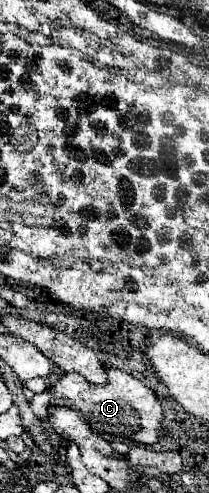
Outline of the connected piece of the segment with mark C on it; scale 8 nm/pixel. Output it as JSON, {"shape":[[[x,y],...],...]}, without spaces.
{"shape":[[[109,368],[107,370],[107,384],[105,386],[97,386],[87,382],[81,374],[65,374],[57,384],[51,386],[51,390],[45,390],[43,394],[37,394],[31,400],[33,412],[43,418],[45,410],[49,404],[55,404],[57,398],[69,398],[69,404],[79,410],[89,424],[103,434],[111,434],[111,436],[125,436],[133,442],[139,444],[155,444],[161,438],[161,426],[163,426],[163,410],[161,404],[157,400],[157,396],[143,386],[139,380],[135,380],[131,374],[117,370],[117,368]]]}

